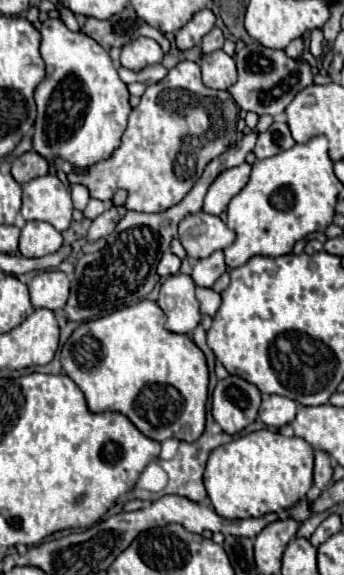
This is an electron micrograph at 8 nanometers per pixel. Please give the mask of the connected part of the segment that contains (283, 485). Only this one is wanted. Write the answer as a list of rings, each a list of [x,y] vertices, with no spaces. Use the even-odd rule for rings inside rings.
[[[269,429],[247,433],[211,451],[203,479],[213,509],[225,519],[275,513],[307,497],[313,485],[313,447],[305,439],[283,437]]]

